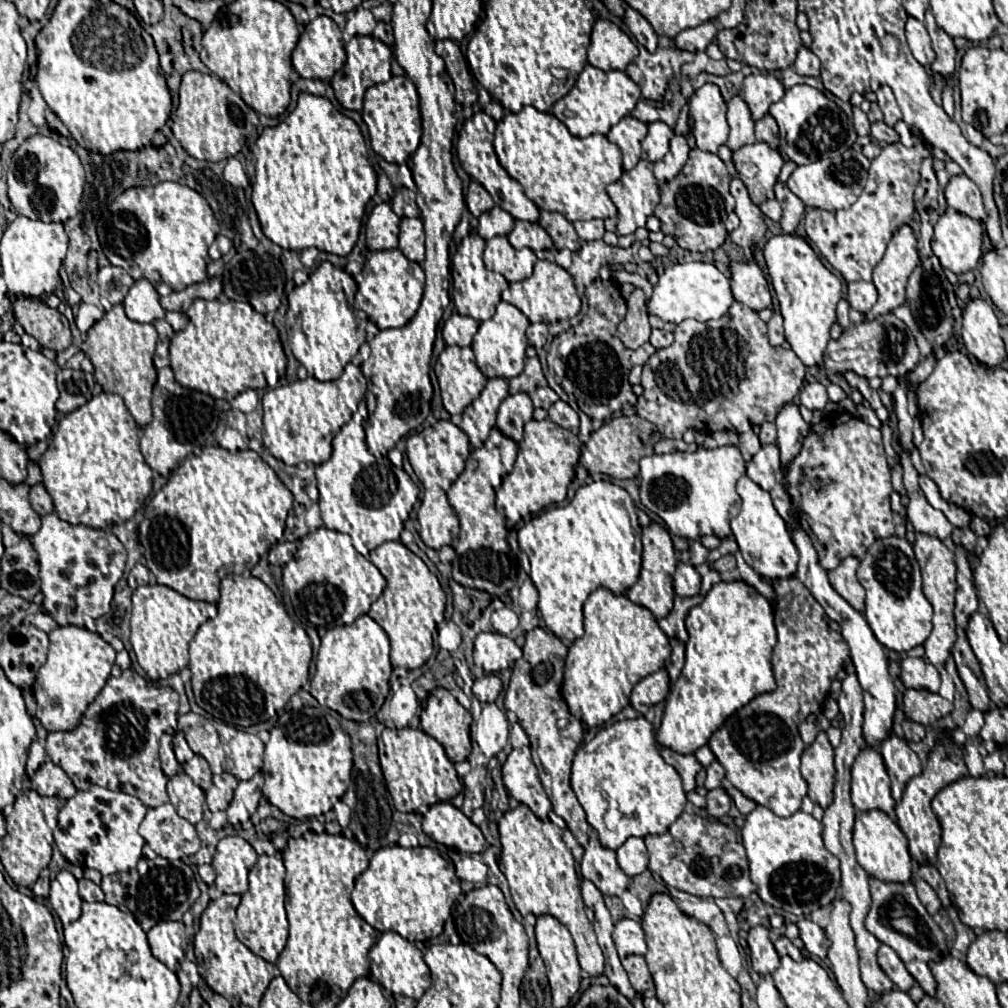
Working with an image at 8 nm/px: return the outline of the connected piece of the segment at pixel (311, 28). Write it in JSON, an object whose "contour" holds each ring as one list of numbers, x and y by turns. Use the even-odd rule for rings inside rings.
{"contour":[[319,15,317,19,305,25,305,33,299,37,297,47,293,49,293,67,305,79,331,79,337,69,345,63,345,47,341,29,331,17]]}

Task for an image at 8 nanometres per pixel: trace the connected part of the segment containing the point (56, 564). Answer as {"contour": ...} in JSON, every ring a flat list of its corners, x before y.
{"contour":[[49,513,41,517,41,529,31,537,31,543,39,553,41,591,45,595,43,609,57,625,83,627,83,615,97,619,111,609,115,585,125,569,127,551,109,529,69,525,55,513]]}

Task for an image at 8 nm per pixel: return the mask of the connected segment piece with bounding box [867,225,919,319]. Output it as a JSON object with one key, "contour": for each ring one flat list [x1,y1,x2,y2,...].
{"contour":[[901,225,901,229,897,229,897,233,893,233,881,263,873,269,873,285,879,291,879,299,873,305,873,309,867,313,867,319,875,319,881,313,889,313,905,301,905,285,907,285,909,275,917,267,917,263,919,263,919,251,917,251,915,231,911,225]]}

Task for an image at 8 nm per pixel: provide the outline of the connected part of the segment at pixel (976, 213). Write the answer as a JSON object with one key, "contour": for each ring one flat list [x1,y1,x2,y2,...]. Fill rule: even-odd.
{"contour":[[965,175,951,177,945,187,945,199,947,205,957,209,959,213,965,213,977,221,987,221,981,191,977,189,977,185,973,185,973,181,969,181,969,177]]}

